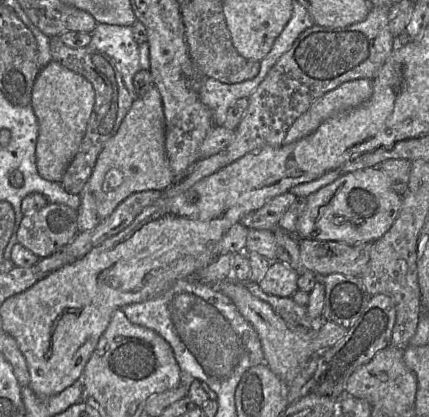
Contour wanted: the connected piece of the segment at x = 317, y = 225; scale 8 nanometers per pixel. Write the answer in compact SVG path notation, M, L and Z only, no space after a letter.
M379 167L347 173L306 200L306 208L297 221L296 236L349 245L378 241L398 217L402 202L401 195L392 189L389 177Z

